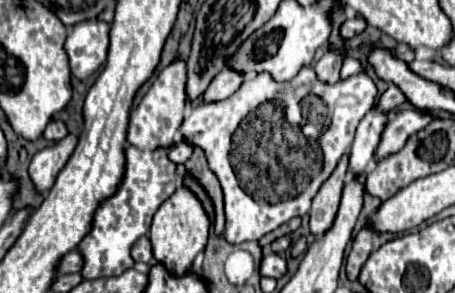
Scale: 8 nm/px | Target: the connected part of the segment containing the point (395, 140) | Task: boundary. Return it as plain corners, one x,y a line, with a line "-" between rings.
417,108
399,110
395,114
395,118
389,120
389,124
387,124
387,128
383,132
383,138
381,138
381,144
377,148
375,160
381,160
387,154
393,154
395,150
401,150
403,142
411,134
419,132
421,128
425,128
433,120
435,120
435,116
431,112
423,112
423,110
417,110

